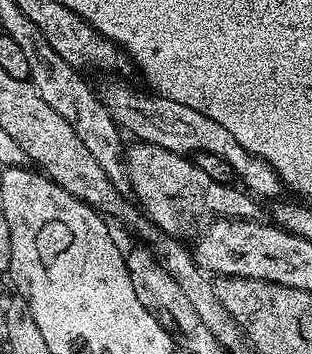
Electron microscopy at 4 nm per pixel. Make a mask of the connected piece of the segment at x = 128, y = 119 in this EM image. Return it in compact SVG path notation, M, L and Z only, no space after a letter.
M109 84L105 89L100 89L99 95L118 125L126 133L129 131L140 143L154 144L163 150L177 152L180 156L192 157L198 152L210 152L231 166L234 177L240 180L241 176L240 183L254 197L273 202L282 195L283 185L279 173L270 164L263 162L263 158L243 150L243 146L239 146L235 137L228 130L223 130L219 122L211 122L211 118L199 114L199 110L191 110L191 106L183 106L160 94L145 92L136 92L129 84Z

